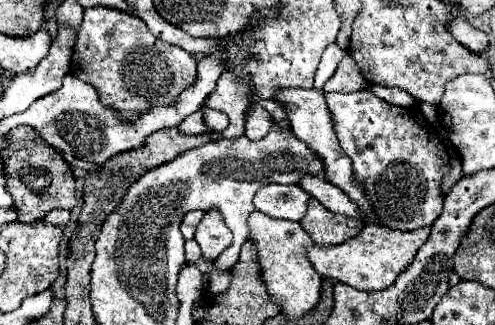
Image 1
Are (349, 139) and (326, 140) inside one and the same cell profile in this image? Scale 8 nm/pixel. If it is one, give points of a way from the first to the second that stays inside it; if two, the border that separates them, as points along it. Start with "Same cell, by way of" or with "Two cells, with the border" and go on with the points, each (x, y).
Two cells, with the border (325, 94), (338, 143), (342, 151), (352, 160), (354, 183), (364, 188), (366, 197), (370, 200), (372, 209), (376, 214)

